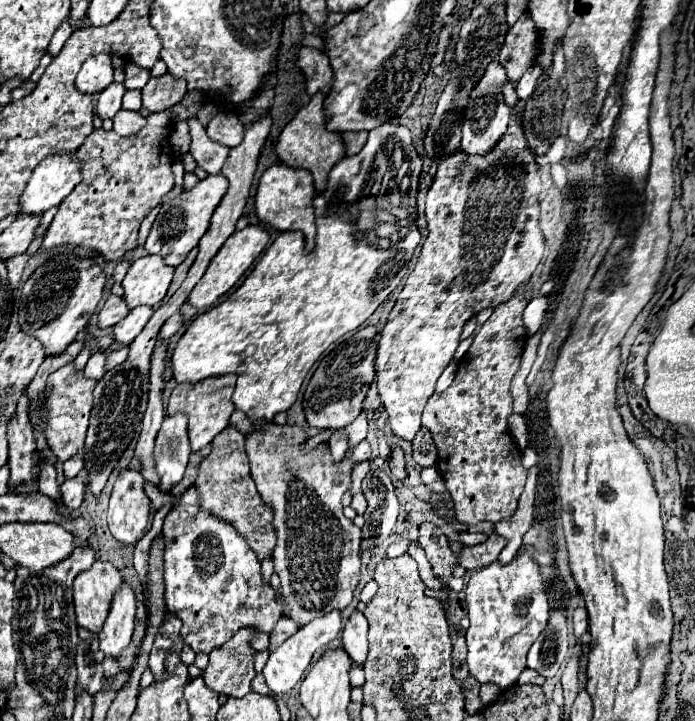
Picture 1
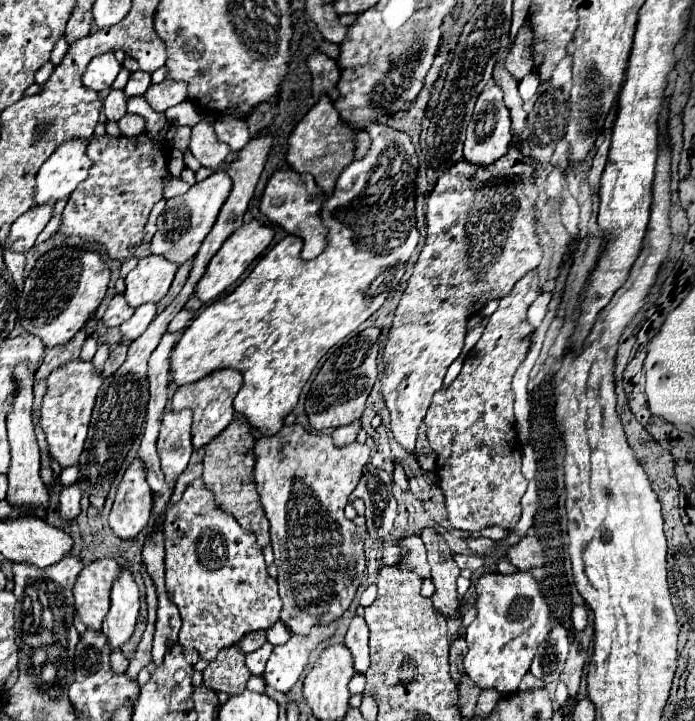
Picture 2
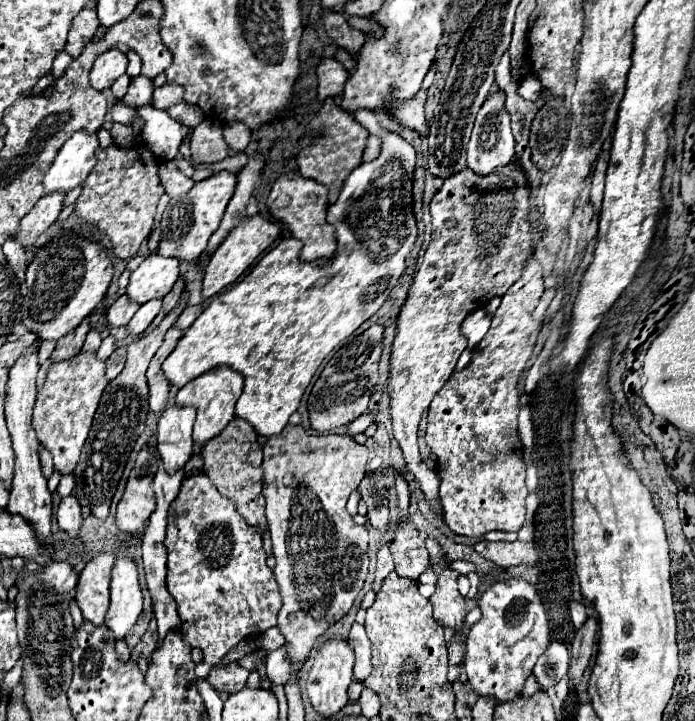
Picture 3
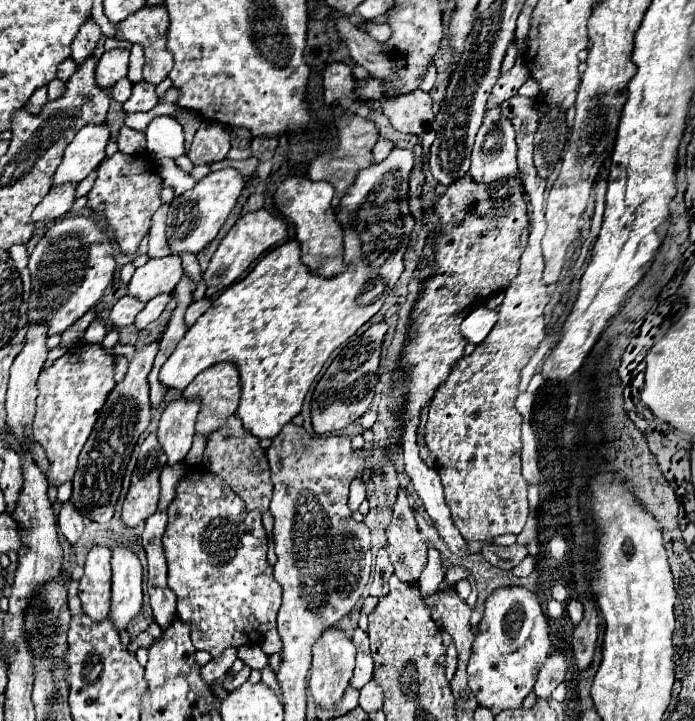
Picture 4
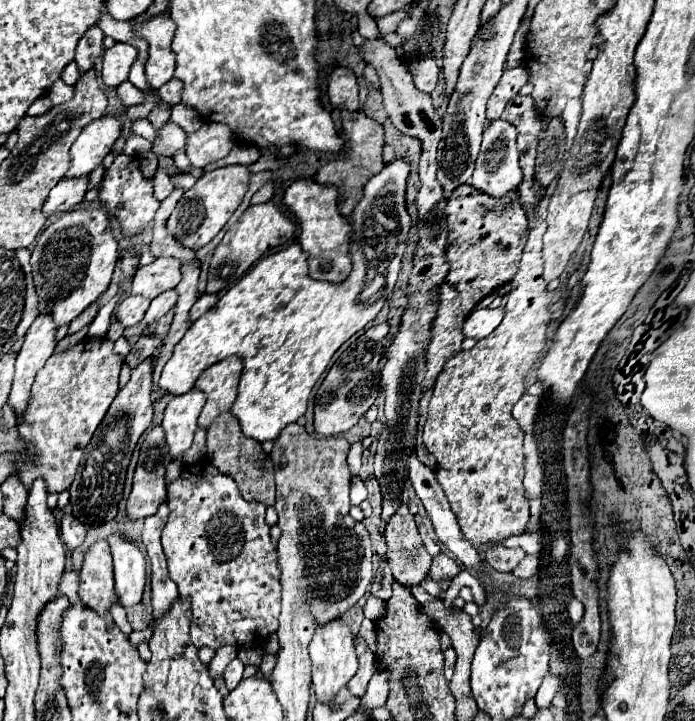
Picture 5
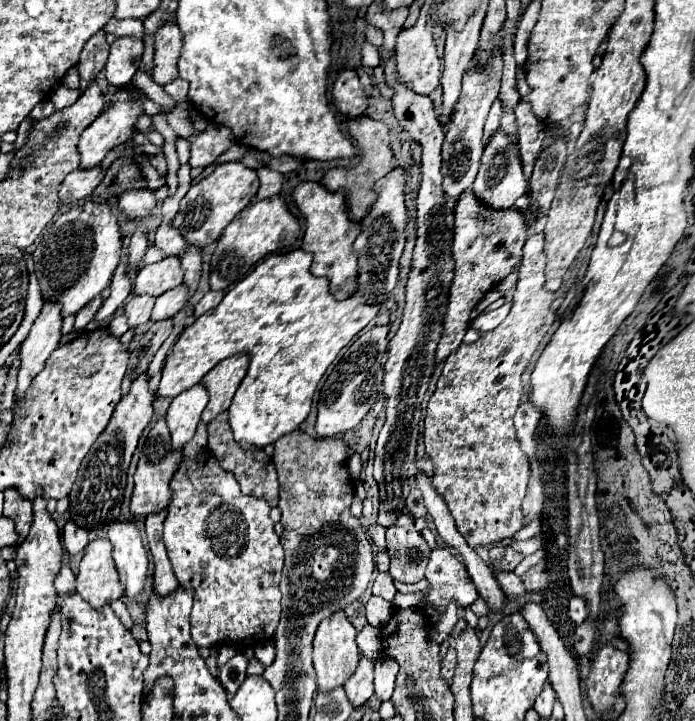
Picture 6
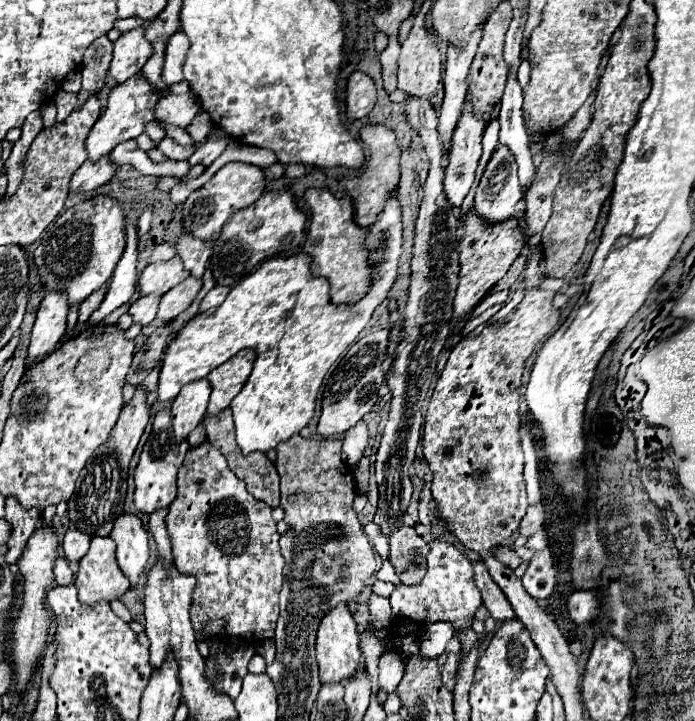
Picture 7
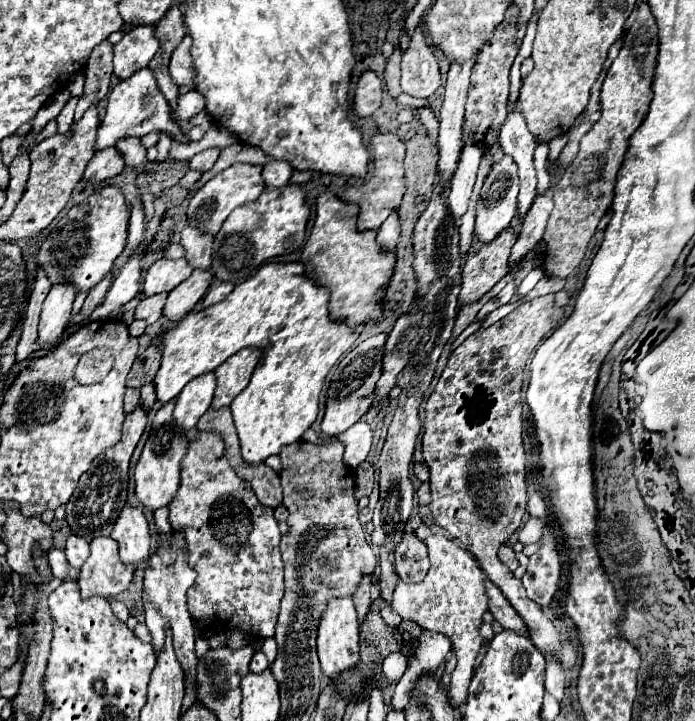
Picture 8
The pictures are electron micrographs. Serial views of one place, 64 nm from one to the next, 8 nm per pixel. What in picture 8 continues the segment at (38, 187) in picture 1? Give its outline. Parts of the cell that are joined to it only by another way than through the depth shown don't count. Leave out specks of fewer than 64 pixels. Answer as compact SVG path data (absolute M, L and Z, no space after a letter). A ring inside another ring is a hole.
M144 68L144 70L136 72L134 76L130 76L128 80L120 82L118 86L112 88L112 92L108 96L106 116L100 122L98 132L96 132L94 150L100 152L104 148L116 146L116 142L122 140L122 138L128 138L128 136L144 136L144 134L156 132L156 130L170 134L178 142L184 142L184 144L190 142L188 136L184 136L182 128L176 126L176 122L172 120L170 106L168 106L166 98L160 94L160 90L156 86L156 80L154 80L154 74L148 68Z

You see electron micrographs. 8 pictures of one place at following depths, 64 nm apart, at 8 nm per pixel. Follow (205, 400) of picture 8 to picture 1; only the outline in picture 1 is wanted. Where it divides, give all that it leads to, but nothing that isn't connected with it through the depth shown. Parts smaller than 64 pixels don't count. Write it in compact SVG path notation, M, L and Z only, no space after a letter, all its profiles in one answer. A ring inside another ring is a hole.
M184 414L166 416L156 436L152 458L156 464L156 472L160 476L160 492L170 492L184 476L190 456L186 424L188 418Z

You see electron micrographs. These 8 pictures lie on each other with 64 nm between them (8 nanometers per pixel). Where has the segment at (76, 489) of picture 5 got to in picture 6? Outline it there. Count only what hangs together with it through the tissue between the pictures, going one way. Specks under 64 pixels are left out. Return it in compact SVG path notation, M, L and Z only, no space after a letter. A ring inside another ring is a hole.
M140 374L132 380L128 394L120 398L112 412L112 420L108 422L108 428L98 436L96 444L90 448L92 456L86 456L82 460L82 466L78 470L78 478L70 492L70 518L86 530L98 530L104 526L110 526L120 516L120 504L126 488L126 472L130 466L130 458L136 450L138 438L142 430L152 420L152 392L148 388L150 378L146 374Z

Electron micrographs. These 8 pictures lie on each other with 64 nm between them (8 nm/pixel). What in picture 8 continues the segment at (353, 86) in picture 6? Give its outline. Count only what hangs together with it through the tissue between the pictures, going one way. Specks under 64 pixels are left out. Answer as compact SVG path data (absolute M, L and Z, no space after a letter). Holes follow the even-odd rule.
M364 72L358 82L356 82L356 90L354 90L354 114L364 118L364 116L372 116L382 100L382 82L374 72Z

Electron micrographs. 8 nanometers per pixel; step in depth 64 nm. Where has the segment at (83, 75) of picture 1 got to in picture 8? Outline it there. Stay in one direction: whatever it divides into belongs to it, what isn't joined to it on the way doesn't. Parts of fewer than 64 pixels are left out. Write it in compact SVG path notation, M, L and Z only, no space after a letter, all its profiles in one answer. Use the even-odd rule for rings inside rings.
M154 26L132 28L114 46L114 74L120 80L128 80L134 72L146 68L158 52L158 40L152 32Z

